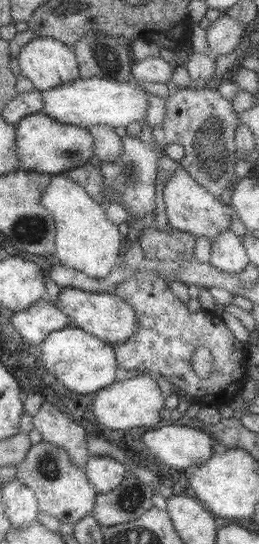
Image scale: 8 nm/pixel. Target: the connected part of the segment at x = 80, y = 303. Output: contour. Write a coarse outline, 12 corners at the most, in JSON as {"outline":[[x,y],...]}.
{"outline":[[67,287],[52,303],[77,326],[124,344],[140,327],[115,294]]}

